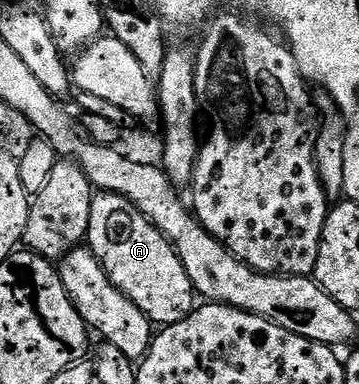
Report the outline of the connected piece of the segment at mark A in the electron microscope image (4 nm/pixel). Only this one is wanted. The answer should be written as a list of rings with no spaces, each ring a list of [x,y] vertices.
[[[103,192],[94,195],[91,202],[91,218],[89,219],[89,235],[87,247],[95,254],[95,258],[103,266],[109,280],[130,300],[135,307],[143,310],[143,314],[154,325],[168,326],[187,318],[195,307],[195,293],[191,278],[187,278],[187,270],[177,256],[168,238],[145,217],[127,198],[115,192]]]

